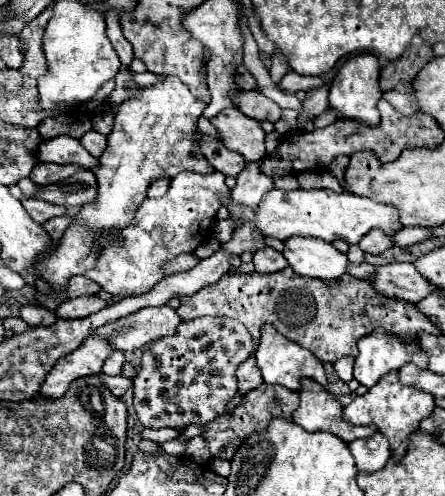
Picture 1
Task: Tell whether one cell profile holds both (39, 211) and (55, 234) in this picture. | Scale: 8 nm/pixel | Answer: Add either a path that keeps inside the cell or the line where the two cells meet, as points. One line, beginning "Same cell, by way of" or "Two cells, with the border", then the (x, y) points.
Two cells, with the border (42, 224), (44, 222), (47, 222), (50, 218), (57, 218), (66, 215)

